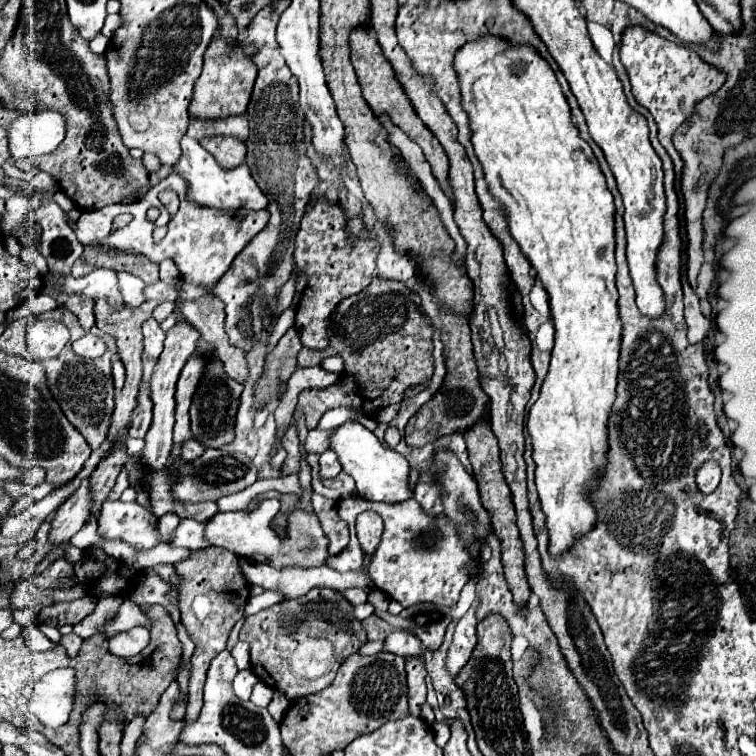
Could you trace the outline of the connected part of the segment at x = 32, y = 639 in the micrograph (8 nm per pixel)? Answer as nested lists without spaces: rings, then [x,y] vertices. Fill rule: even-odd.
[[[28,625],[28,627],[24,627],[22,635],[26,637],[26,643],[28,643],[32,649],[36,649],[36,651],[44,651],[44,649],[50,649],[50,647],[58,645],[58,643],[50,641],[50,639],[48,639],[36,625]]]

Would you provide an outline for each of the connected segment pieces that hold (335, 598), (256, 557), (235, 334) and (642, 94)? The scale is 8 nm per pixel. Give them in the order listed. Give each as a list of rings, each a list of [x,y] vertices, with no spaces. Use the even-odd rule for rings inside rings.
[[[316,587],[310,589],[304,597],[284,599],[252,617],[246,617],[240,629],[240,641],[250,645],[250,669],[258,675],[258,679],[274,689],[282,689],[292,701],[296,697],[318,693],[328,687],[334,681],[340,663],[366,643],[366,633],[360,621],[354,617],[354,605],[348,603],[342,593]]]
[[[276,498],[266,499],[256,503],[256,505],[248,503],[246,513],[244,513],[244,509],[242,511],[228,511],[228,513],[218,511],[212,519],[202,523],[204,525],[204,539],[210,545],[228,549],[236,557],[246,557],[246,559],[256,561],[256,563],[268,563],[276,569],[282,569],[282,567],[288,567],[288,565],[298,565],[298,567],[324,565],[324,561],[328,557],[328,551],[326,551],[328,539],[324,537],[324,533],[320,529],[318,517],[314,513],[304,513],[298,505],[290,515],[290,537],[286,541],[282,541],[270,529],[270,521],[278,511],[280,511],[280,501]]]
[[[258,11],[256,21],[252,19],[242,41],[244,55],[248,55],[258,67],[258,79],[246,113],[250,119],[246,165],[250,167],[252,177],[270,201],[270,223],[244,247],[244,251],[240,251],[240,257],[232,261],[228,273],[224,273],[224,277],[220,277],[220,281],[212,289],[200,289],[198,285],[192,285],[188,281],[184,281],[178,289],[178,295],[182,299],[198,299],[204,295],[222,299],[226,305],[226,333],[230,337],[230,345],[244,351],[248,351],[254,341],[260,339],[262,297],[276,295],[290,277],[294,237],[298,233],[304,207],[308,205],[310,195],[320,183],[316,169],[306,157],[304,111],[292,101],[292,85],[280,85],[280,45],[276,39],[270,39],[270,25],[274,23],[262,23],[260,17],[262,11]]]
[[[628,27],[628,31],[624,31],[622,43],[620,43],[620,61],[624,63],[630,75],[634,97],[656,119],[658,139],[668,151],[668,155],[672,157],[676,175],[680,175],[684,169],[684,161],[680,159],[680,153],[676,151],[676,147],[672,145],[672,135],[684,121],[692,117],[692,113],[696,111],[696,105],[704,97],[714,95],[724,85],[726,75],[710,67],[708,63],[704,63],[692,49],[676,45],[668,39],[660,39],[658,35],[642,27]]]

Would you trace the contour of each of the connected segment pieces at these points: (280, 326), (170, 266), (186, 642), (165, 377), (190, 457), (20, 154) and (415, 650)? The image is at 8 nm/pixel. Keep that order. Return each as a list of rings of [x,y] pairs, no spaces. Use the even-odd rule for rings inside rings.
[[[291,308],[286,309],[280,315],[272,334],[269,337],[269,347],[275,347],[279,339],[292,327],[295,323],[295,311]]]
[[[167,259],[161,262],[159,266],[159,277],[160,280],[164,281],[167,284],[174,284],[177,286],[179,280],[174,279],[179,275],[179,271],[172,260]]]
[[[178,623],[176,627],[178,627],[178,639],[180,639],[180,643],[182,643],[182,657],[180,657],[180,661],[178,661],[176,669],[174,669],[174,683],[176,683],[176,679],[178,679],[178,675],[180,675],[182,667],[184,667],[184,663],[190,661],[190,657],[192,657],[192,653],[194,653],[194,643],[190,641],[190,637],[188,637],[188,633],[186,633],[186,629],[184,629],[184,625]]]
[[[180,319],[176,321],[176,325],[166,333],[166,341],[164,341],[164,351],[160,355],[160,361],[156,363],[156,371],[150,379],[150,397],[152,397],[152,403],[154,403],[154,419],[152,419],[152,425],[146,433],[146,447],[142,449],[142,457],[144,461],[148,461],[148,465],[152,465],[152,469],[164,469],[168,465],[168,457],[170,457],[170,451],[172,451],[172,427],[174,427],[174,407],[176,407],[176,401],[174,401],[174,387],[176,387],[176,381],[180,377],[180,369],[184,367],[184,363],[188,361],[188,357],[198,349],[198,343],[200,343],[200,331],[194,329],[186,319]]]
[[[190,437],[188,441],[182,443],[182,457],[184,457],[184,461],[194,461],[194,459],[200,457],[204,451],[206,451],[206,447],[204,447],[196,437]]]
[[[38,111],[22,115],[6,129],[8,147],[14,159],[28,159],[54,151],[66,133],[64,117],[56,111]]]
[[[394,631],[384,639],[384,651],[400,657],[422,657],[420,639],[408,631]]]

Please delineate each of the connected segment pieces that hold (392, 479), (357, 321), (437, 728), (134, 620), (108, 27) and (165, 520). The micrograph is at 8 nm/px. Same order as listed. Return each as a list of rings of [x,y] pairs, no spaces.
[[[346,421],[340,427],[336,427],[330,435],[330,449],[338,455],[342,471],[356,481],[360,497],[370,501],[388,501],[388,503],[400,503],[410,497],[408,461],[398,451],[384,447],[378,441],[378,437],[358,421]]]
[[[374,277],[362,293],[344,299],[330,315],[328,347],[302,347],[297,364],[300,367],[316,367],[322,359],[332,355],[344,359],[344,373],[338,384],[326,389],[304,389],[298,397],[296,407],[304,413],[308,429],[314,429],[318,419],[328,409],[336,407],[350,407],[356,409],[358,415],[374,417],[380,409],[400,403],[400,397],[404,397],[408,387],[430,381],[434,371],[432,329],[418,313],[416,295],[412,289],[400,281],[384,281]]]
[[[434,723],[432,725],[432,729],[434,729],[434,735],[436,735],[436,743],[440,745],[440,747],[444,747],[446,743],[448,743],[448,739],[450,739],[450,727],[446,725],[446,723]]]
[[[126,599],[126,601],[120,605],[116,617],[110,621],[110,625],[106,625],[102,631],[104,631],[108,637],[112,637],[112,635],[116,635],[116,633],[120,633],[120,631],[128,631],[128,629],[132,629],[132,627],[136,627],[136,625],[150,627],[150,621],[148,621],[148,617],[140,611],[140,607],[138,607],[132,599]]]
[[[108,14],[101,33],[106,36],[107,38],[111,38],[114,31],[122,24],[122,19],[120,14]]]
[[[166,513],[166,515],[162,515],[162,519],[160,519],[160,529],[162,529],[164,537],[172,537],[172,529],[176,529],[178,519],[180,519],[180,517],[178,517],[176,513]]]

